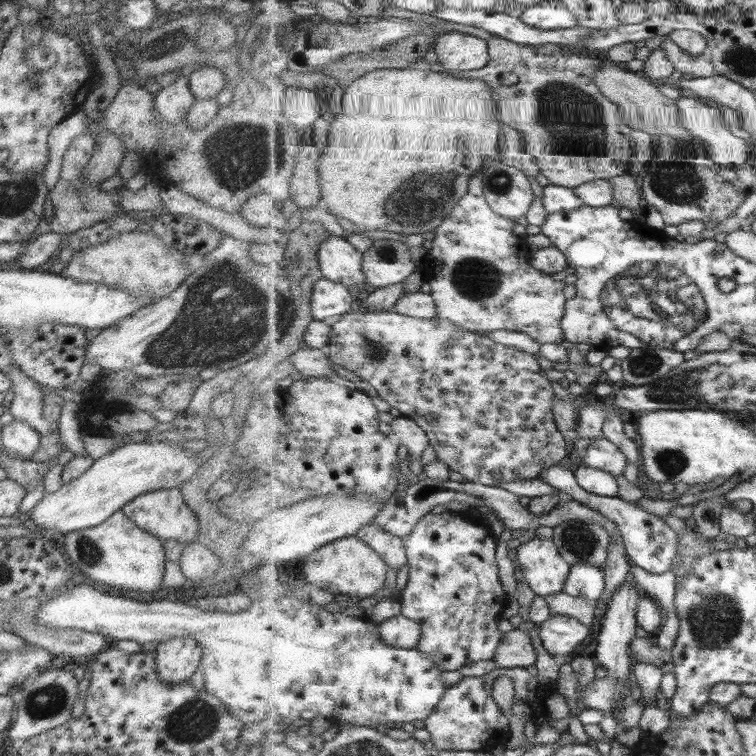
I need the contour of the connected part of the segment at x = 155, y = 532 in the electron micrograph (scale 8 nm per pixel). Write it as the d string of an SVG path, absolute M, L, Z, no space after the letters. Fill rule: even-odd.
M159 488L159 490L145 492L141 496L135 496L131 502L121 508L121 511L128 520L135 523L136 528L141 528L161 541L175 540L183 544L193 542L199 530L197 519L185 505L179 488Z

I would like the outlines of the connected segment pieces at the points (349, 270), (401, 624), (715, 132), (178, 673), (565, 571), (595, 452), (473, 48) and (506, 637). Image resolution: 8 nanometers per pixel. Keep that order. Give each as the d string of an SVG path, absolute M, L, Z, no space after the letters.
M335 235L322 240L318 252L323 277L347 287L355 285L362 288L367 284L362 269L363 257L364 253L355 249L345 237Z
M401 614L380 625L380 639L395 648L417 648L422 632L419 623Z
M683 97L677 100L682 112L683 128L689 131L694 138L699 138L707 142L709 154L715 162L722 167L740 167L747 165L749 159L749 142L747 139L735 136L728 126L725 126L725 116L722 110L716 109L706 104L705 101L697 97Z
M178 636L156 646L157 676L170 685L187 683L201 662L202 650L191 637Z
M535 538L522 544L517 552L525 578L539 596L564 591L572 565L563 558L553 539Z
M605 436L595 439L584 451L581 459L587 467L604 470L615 477L623 476L623 470L629 463L619 446Z
M451 32L436 39L437 62L451 71L481 70L489 62L487 40L461 32Z
M512 629L504 633L497 647L494 661L499 667L515 668L536 664L536 650L530 633Z

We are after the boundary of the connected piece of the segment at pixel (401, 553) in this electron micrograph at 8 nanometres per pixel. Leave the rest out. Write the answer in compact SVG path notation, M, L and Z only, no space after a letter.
M375 522L367 524L361 528L355 537L363 540L367 545L385 558L391 570L397 570L408 563L404 538L399 538L395 534L385 532L383 528Z

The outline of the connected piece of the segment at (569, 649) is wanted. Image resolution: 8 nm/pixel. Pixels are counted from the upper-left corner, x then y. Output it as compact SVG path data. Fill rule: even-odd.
M552 614L539 626L540 637L549 654L560 659L574 654L575 648L590 635L590 629L579 620L565 615Z

